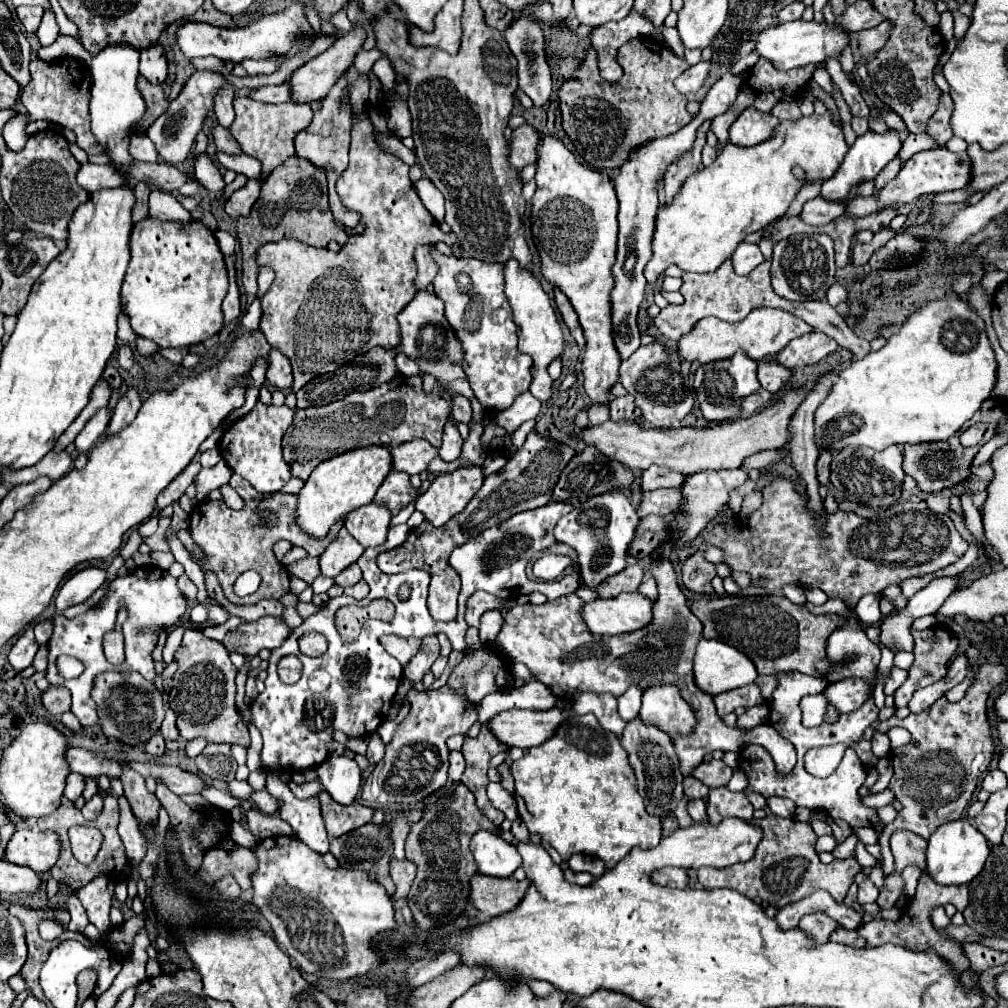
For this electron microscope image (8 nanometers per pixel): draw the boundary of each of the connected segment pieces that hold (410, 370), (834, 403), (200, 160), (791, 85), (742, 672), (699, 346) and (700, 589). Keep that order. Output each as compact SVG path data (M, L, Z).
M397 353L395 363L397 363L399 373L403 373L403 375L417 375L417 373L419 373L417 365L415 365L415 363L405 355L405 353Z
M963 299L931 301L917 309L879 351L855 359L831 387L815 411L815 445L839 453L845 447L871 447L883 451L889 445L919 445L945 441L973 417L995 385L995 355L989 345L985 323Z
M207 153L197 155L195 175L197 175L197 181L205 185L207 191L221 191L225 187L223 175L219 173L219 167L213 163L213 159Z
M759 59L759 61L755 63L753 71L751 71L749 81L741 87L741 91L739 91L735 103L733 103L723 115L717 115L717 117L711 121L711 131L717 135L719 145L725 145L725 143L727 143L727 131L729 131L731 123L739 117L739 113L741 113L745 107L755 105L755 107L759 107L761 111L767 111L767 113L769 113L771 107L773 107L779 99L783 99L783 97L787 97L787 95L795 95L795 93L801 95L801 91L807 89L807 83L809 83L813 71L815 71L815 65L805 65L805 67L797 67L797 69L791 69L791 71L777 71L777 69L773 69L773 65L771 65L769 61Z
M713 639L699 641L693 673L697 687L711 697L739 689L757 679L753 663L743 653Z
M765 307L755 309L741 323L725 323L715 317L705 317L701 321L697 321L697 325L693 325L693 329L677 341L677 355L683 363L687 361L687 363L705 365L711 361L729 359L729 357L733 357L733 353L743 351L751 359L759 361L767 355L779 353L789 341L793 341L795 337L801 337L803 333L809 333L809 331L811 331L811 327L805 325L799 317L795 317L787 311L781 311L781 309L765 309Z
M703 551L693 553L685 563L683 563L683 583L687 589L695 593L705 593L711 595L711 579L715 577L715 565L705 559Z

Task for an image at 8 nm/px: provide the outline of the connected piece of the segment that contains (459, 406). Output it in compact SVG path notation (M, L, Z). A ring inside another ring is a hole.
M457 395L453 401L451 415L456 422L469 424L473 418L469 399L464 396Z

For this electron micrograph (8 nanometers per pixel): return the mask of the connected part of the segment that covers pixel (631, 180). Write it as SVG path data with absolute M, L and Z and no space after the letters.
M697 115L689 125L681 127L677 133L671 133L661 139L653 139L645 145L639 145L637 149L631 149L627 161L621 165L617 177L615 177L615 191L619 199L619 243L617 243L617 261L613 265L613 277L615 287L611 291L611 305L613 305L613 337L615 347L621 355L621 359L629 359L631 353L639 347L639 329L637 329L637 309L645 295L645 277L643 269L649 263L649 257L653 255L653 229L657 211L661 207L659 191L661 181L665 175L665 169L673 165L673 161L681 159L687 149L693 149L695 135L699 125L705 119Z

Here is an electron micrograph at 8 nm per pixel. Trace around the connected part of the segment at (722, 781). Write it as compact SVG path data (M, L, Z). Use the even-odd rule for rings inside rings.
M709 761L709 763L701 763L695 771L693 777L703 781L707 787L719 787L719 785L727 785L729 779L733 775L733 769L727 767L723 761Z

